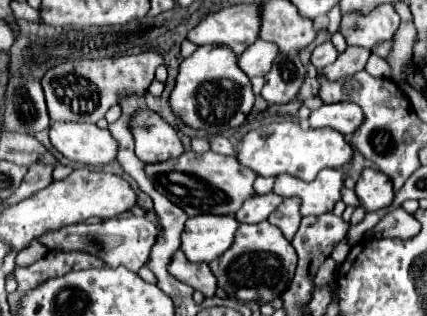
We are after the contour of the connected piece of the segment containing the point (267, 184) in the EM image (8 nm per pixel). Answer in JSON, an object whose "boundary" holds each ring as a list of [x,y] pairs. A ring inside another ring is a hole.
{"boundary":[[[258,175],[257,177],[258,178],[256,178],[253,184],[256,194],[262,195],[271,192],[276,177],[264,177],[261,175]]]}

